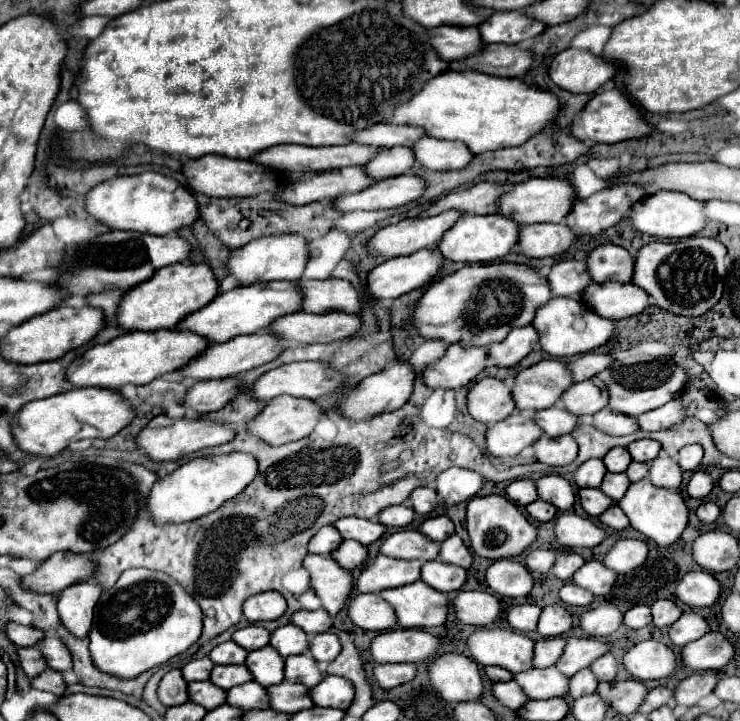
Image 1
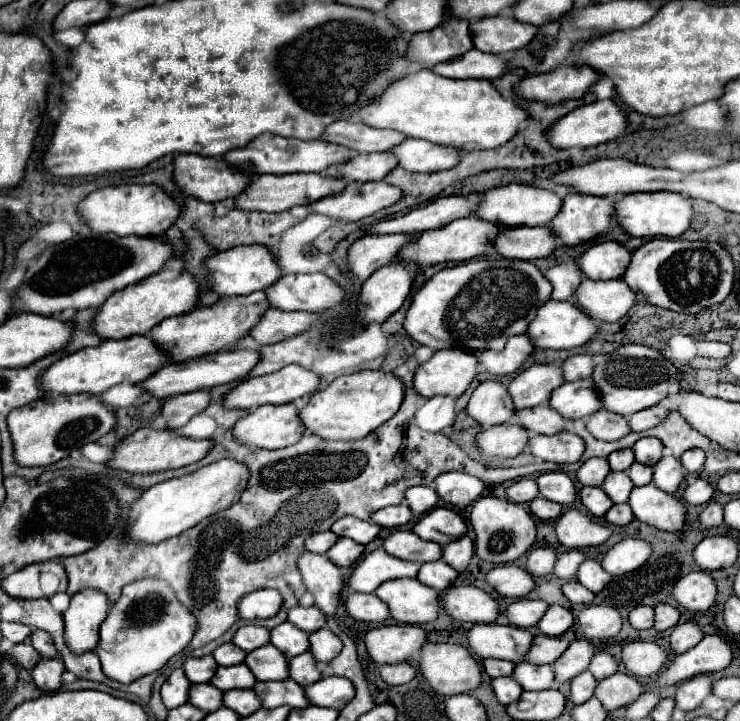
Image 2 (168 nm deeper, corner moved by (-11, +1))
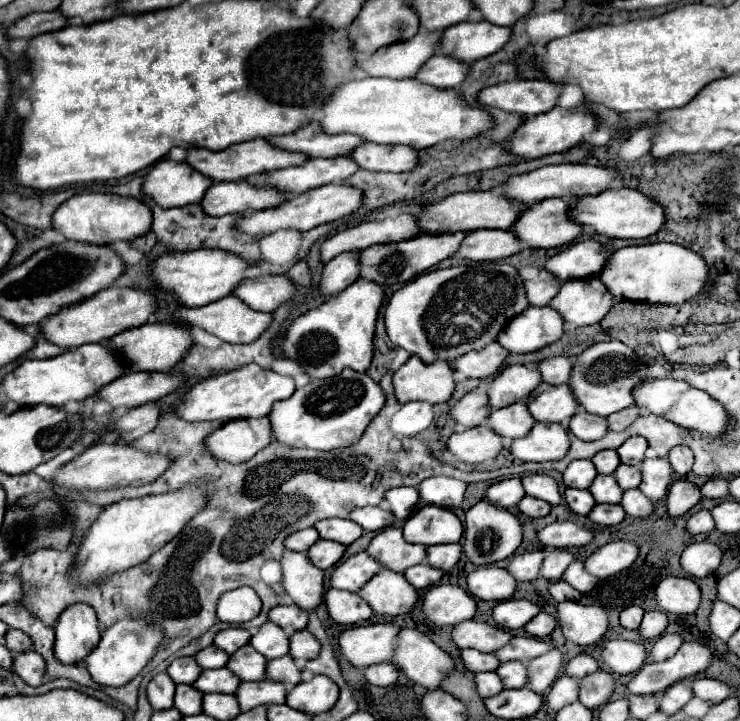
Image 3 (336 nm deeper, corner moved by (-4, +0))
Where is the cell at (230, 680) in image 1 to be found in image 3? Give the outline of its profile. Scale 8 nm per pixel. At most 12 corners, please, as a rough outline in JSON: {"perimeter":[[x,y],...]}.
{"perimeter":[[202,670],[200,692],[234,694],[240,678],[228,670]]}

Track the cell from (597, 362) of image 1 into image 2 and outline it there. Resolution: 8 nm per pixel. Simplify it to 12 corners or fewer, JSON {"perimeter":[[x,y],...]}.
{"perimeter":[[573,355],[563,363],[563,379],[591,377],[591,355]]}

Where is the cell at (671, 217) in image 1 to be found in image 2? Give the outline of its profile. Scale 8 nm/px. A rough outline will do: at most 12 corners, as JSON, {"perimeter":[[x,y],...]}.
{"perimeter":[[629,193],[613,217],[631,237],[679,237],[693,207],[679,193]]}

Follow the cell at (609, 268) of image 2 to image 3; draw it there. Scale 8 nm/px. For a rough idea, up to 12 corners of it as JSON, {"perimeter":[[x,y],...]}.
{"perimeter":[[584,240],[546,262],[566,282],[598,276],[606,248]]}

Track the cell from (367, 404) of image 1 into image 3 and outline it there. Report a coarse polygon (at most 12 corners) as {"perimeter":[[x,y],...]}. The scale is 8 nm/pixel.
{"perimeter":[[368,374],[312,380],[268,414],[276,440],[334,450],[384,408]]}

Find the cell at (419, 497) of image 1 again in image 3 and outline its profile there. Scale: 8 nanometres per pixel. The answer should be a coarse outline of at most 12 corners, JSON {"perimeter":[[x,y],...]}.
{"perimeter":[[392,488],[384,496],[398,520],[420,506],[418,488]]}

